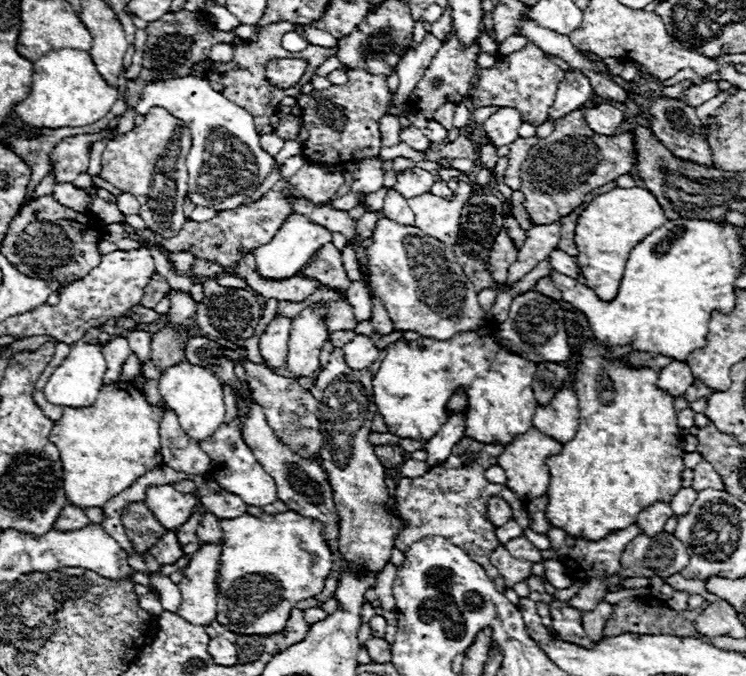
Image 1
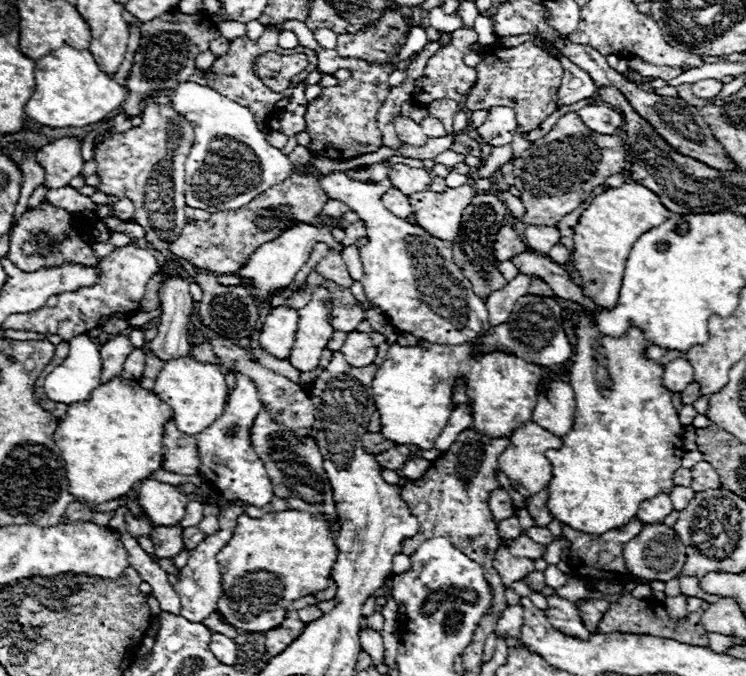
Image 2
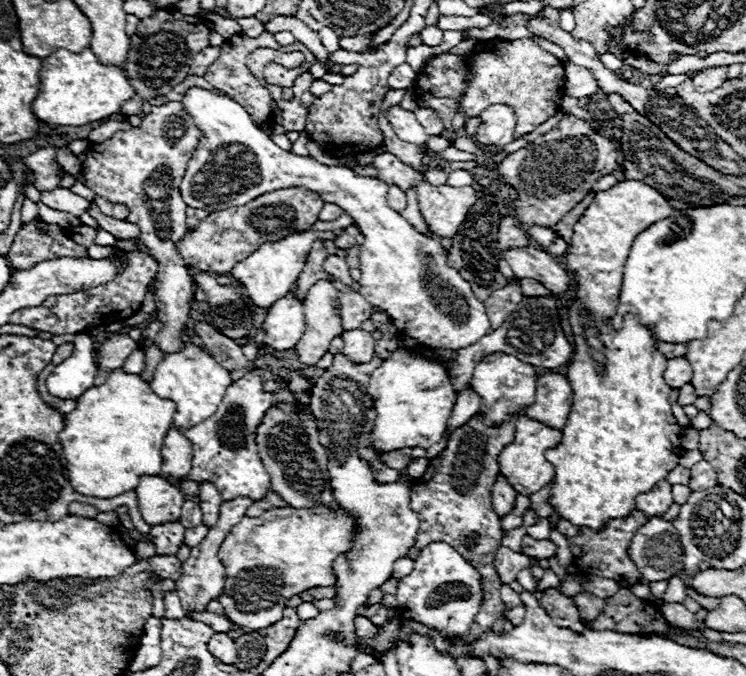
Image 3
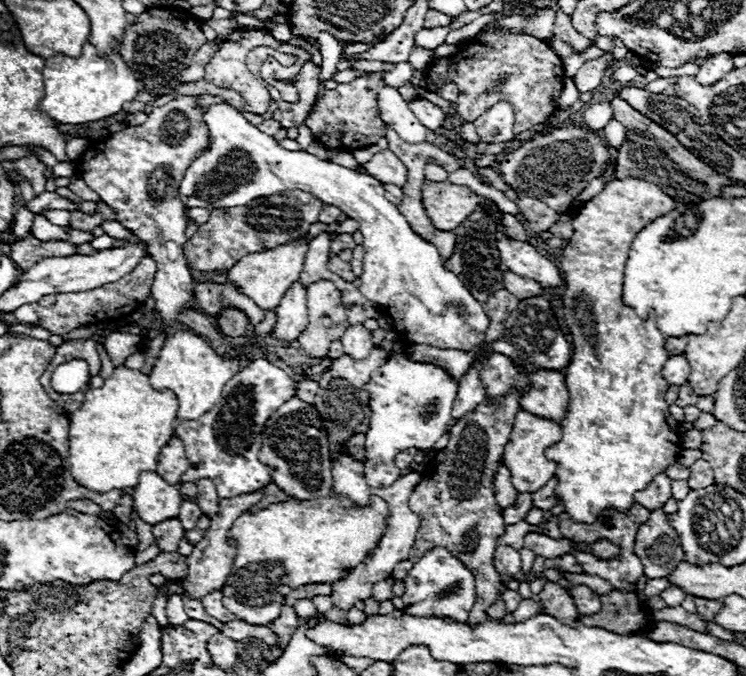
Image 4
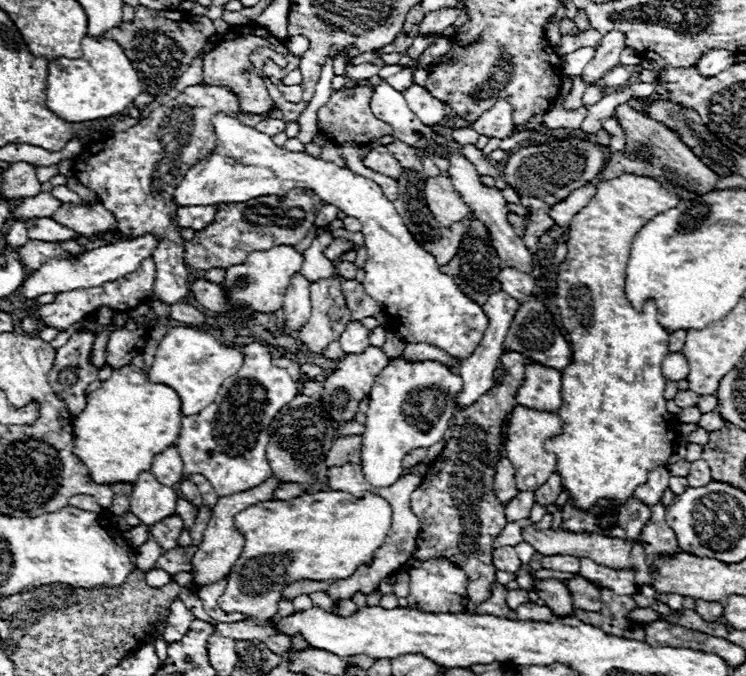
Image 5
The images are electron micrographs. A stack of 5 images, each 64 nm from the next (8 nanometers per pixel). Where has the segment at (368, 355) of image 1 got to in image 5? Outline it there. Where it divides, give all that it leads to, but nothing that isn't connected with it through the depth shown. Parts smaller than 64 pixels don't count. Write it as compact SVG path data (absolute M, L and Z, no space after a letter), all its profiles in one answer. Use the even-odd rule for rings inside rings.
M350 322L338 342L346 354L360 354L370 346L368 334L370 334L370 330L364 328L362 322Z

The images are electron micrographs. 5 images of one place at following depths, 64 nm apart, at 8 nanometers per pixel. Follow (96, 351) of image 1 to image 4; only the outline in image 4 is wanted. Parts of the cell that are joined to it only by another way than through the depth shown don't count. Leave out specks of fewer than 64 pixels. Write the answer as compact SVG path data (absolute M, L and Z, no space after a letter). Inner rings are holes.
M74 358L68 360L64 364L60 364L50 378L50 386L54 392L60 394L74 394L78 390L82 390L84 384L88 384L90 380L90 372L88 372L88 362Z

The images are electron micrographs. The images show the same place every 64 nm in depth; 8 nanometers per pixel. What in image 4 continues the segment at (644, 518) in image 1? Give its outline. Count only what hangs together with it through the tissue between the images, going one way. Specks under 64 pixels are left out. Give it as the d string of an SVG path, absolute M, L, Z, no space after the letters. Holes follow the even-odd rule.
M660 474L660 476L654 476L652 484L644 492L636 492L634 500L648 510L658 510L670 500L670 496L672 496L670 478L666 474Z

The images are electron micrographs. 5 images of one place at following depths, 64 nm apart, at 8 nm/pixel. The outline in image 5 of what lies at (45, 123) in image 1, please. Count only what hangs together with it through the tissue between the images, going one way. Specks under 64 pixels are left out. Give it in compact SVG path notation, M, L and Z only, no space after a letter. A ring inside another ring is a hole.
M82 40L82 58L50 60L46 76L46 108L66 122L88 122L114 116L128 108L142 92L140 78L132 68L124 50L114 40Z

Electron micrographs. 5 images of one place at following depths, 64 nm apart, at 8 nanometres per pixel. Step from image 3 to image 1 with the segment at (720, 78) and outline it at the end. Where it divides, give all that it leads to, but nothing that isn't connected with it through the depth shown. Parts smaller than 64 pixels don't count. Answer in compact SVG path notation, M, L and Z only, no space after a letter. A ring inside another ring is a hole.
M708 82L708 84L698 84L698 86L690 88L690 90L686 90L686 92L680 96L680 100L686 102L688 106L692 106L692 108L698 108L700 104L708 102L708 100L714 98L716 94L718 94L718 82Z

